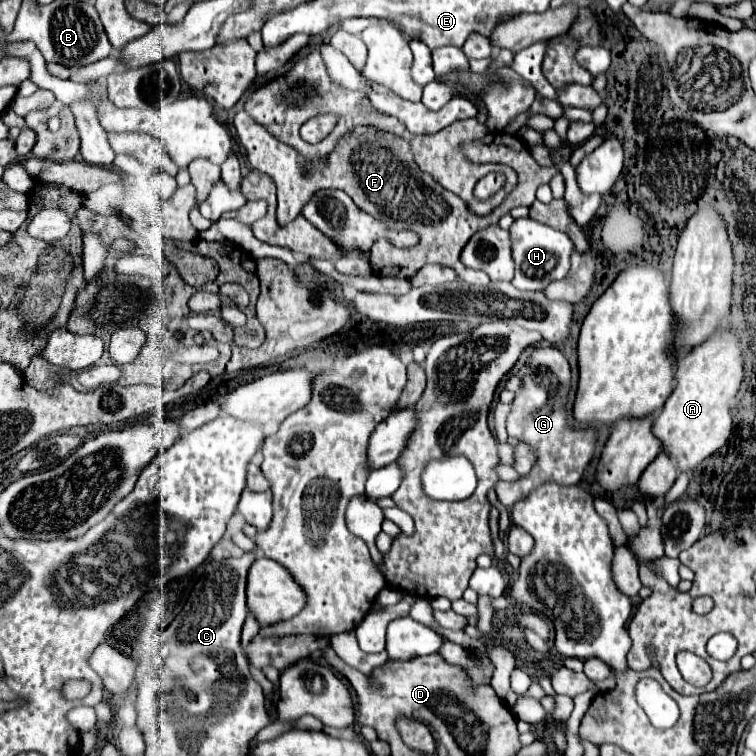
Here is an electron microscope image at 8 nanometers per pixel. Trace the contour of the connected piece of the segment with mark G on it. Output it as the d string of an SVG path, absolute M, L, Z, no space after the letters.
M556 346L532 348L530 354L530 374L522 378L522 388L516 392L516 398L510 404L510 412L506 418L506 430L518 442L528 444L534 450L536 462L526 476L520 476L516 482L498 482L496 494L500 502L510 508L516 500L532 492L536 486L544 482L558 482L564 486L578 484L586 466L594 454L596 434L592 430L570 430L566 426L566 396L570 392L570 366L564 354Z

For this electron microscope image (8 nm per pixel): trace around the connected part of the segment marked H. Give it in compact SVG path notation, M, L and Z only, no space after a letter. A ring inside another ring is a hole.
M518 218L508 228L512 242L512 258L516 264L516 276L512 286L518 290L544 290L552 280L562 280L570 270L570 254L574 252L572 240L532 218Z

